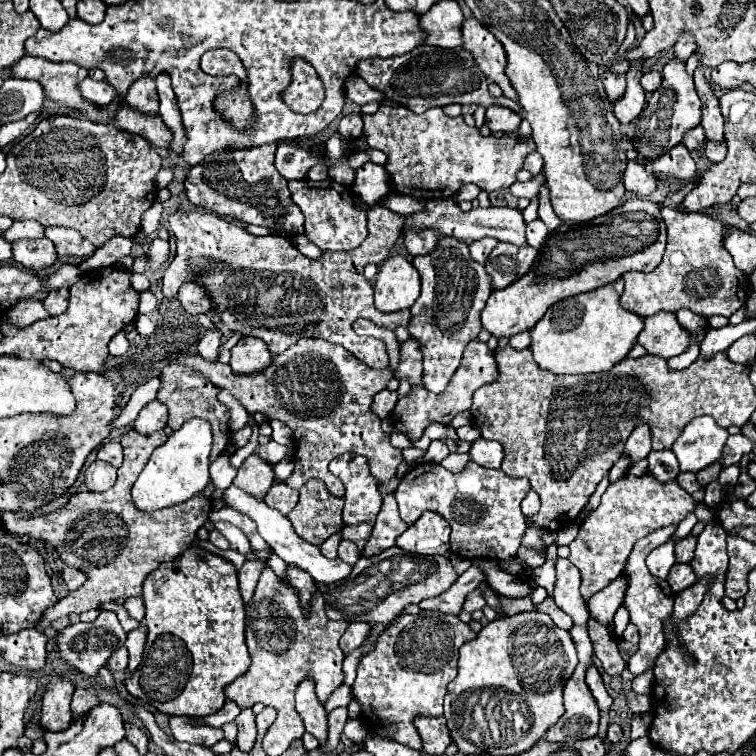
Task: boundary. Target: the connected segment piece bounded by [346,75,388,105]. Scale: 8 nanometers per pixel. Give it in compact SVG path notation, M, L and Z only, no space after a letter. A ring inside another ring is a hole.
M352 75L348 81L346 81L346 97L350 97L354 103L358 105L364 105L364 103L370 103L370 101L388 101L388 97L370 87L362 77L358 75Z

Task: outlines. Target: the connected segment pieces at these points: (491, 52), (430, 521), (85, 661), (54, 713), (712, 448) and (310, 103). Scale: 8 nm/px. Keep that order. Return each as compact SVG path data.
M470 17L462 25L462 37L464 37L464 49L468 49L478 67L484 71L484 75L498 83L510 99L516 99L516 91L510 85L510 79L504 75L504 49L500 47L500 41L484 27L478 19Z
M426 511L412 527L408 527L398 539L396 545L412 555L444 555L450 557L450 527L444 519Z
M100 611L98 619L92 621L92 623L76 623L76 625L70 625L66 629L62 629L58 633L58 639L56 639L56 647L60 649L60 657L74 665L80 673L88 675L88 677L96 677L98 671L106 665L106 661L110 659L110 655L122 647L126 641L126 633L120 625L120 621L116 619L116 615L112 615L110 611Z
M52 679L42 695L40 725L46 731L66 731L72 723L70 701L74 695L74 683L70 679Z
M712 417L692 419L672 445L680 471L696 473L712 463L720 463L726 439L728 431L716 425Z
M302 59L292 63L292 83L284 93L286 105L296 113L312 113L324 101L324 85L316 75L314 67Z

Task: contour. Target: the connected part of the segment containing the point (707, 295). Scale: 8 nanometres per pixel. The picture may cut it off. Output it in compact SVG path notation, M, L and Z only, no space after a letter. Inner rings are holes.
M662 207L662 217L668 227L668 247L664 259L650 273L622 275L626 287L620 297L620 305L640 317L650 317L658 311L674 313L678 309L690 309L702 317L730 317L744 307L750 291L748 277L738 271L732 255L722 247L722 223L706 213L682 213L670 207Z

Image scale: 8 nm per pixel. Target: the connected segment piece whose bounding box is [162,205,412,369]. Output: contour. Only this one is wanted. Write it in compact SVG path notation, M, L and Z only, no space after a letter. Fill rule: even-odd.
M372 207L368 209L368 237L364 243L352 251L324 251L320 259L308 259L304 257L292 243L280 235L268 235L268 237L254 237L250 235L240 221L226 221L220 215L212 211L176 211L168 217L170 229L176 237L176 257L162 273L162 293L164 297L174 297L182 283L194 281L204 283L206 291L212 295L212 301L216 303L216 313L220 315L222 323L230 331L240 331L242 335L260 337L272 355L278 355L286 351L290 345L294 345L298 339L310 337L310 339L326 339L330 343L342 345L352 355L356 355L362 363L366 363L372 369L386 369L388 367L388 351L386 343L376 337L358 337L352 329L352 323L356 319L370 319L372 323L388 329L396 327L408 327L410 313L402 317L402 313L384 315L376 311L372 297L372 285L368 279L364 279L364 267L368 263L380 263L388 257L390 249L394 247L396 239L400 237L400 229L404 227L404 215L392 213L386 207Z

